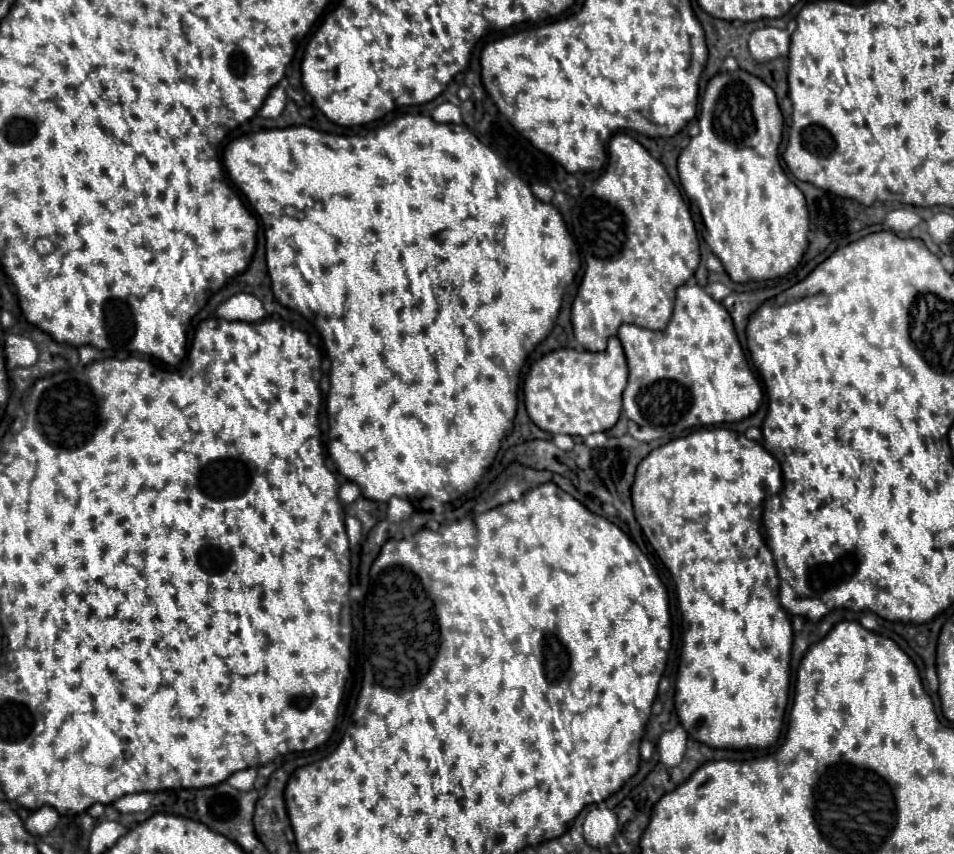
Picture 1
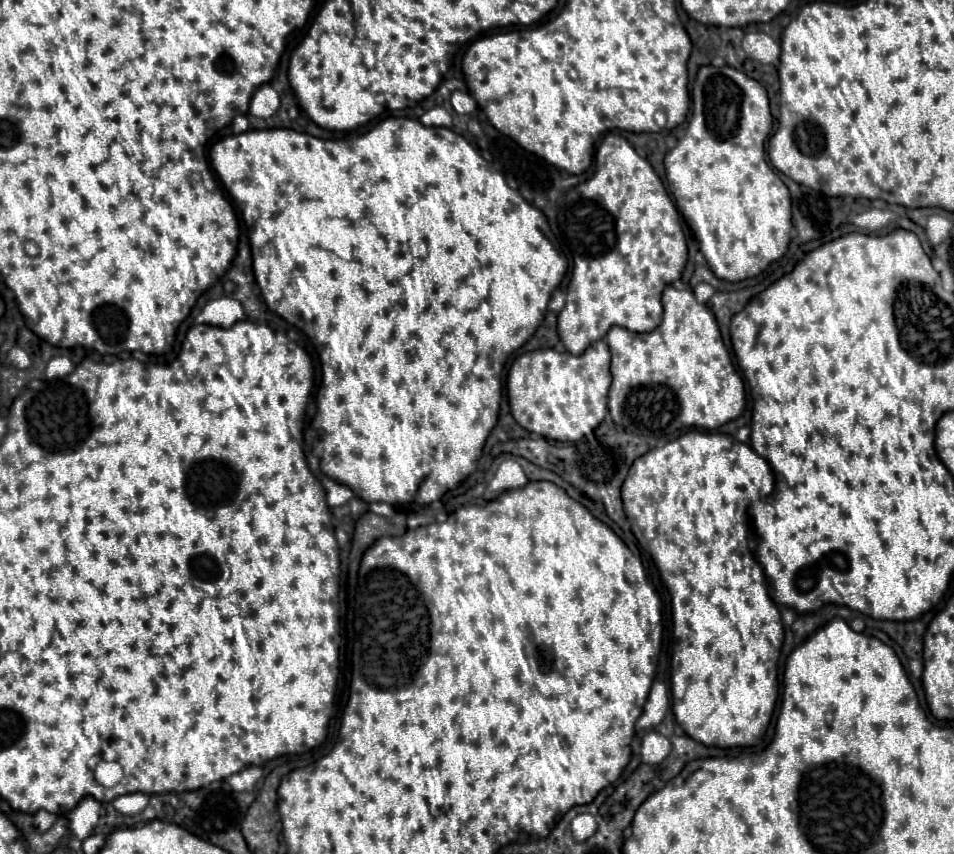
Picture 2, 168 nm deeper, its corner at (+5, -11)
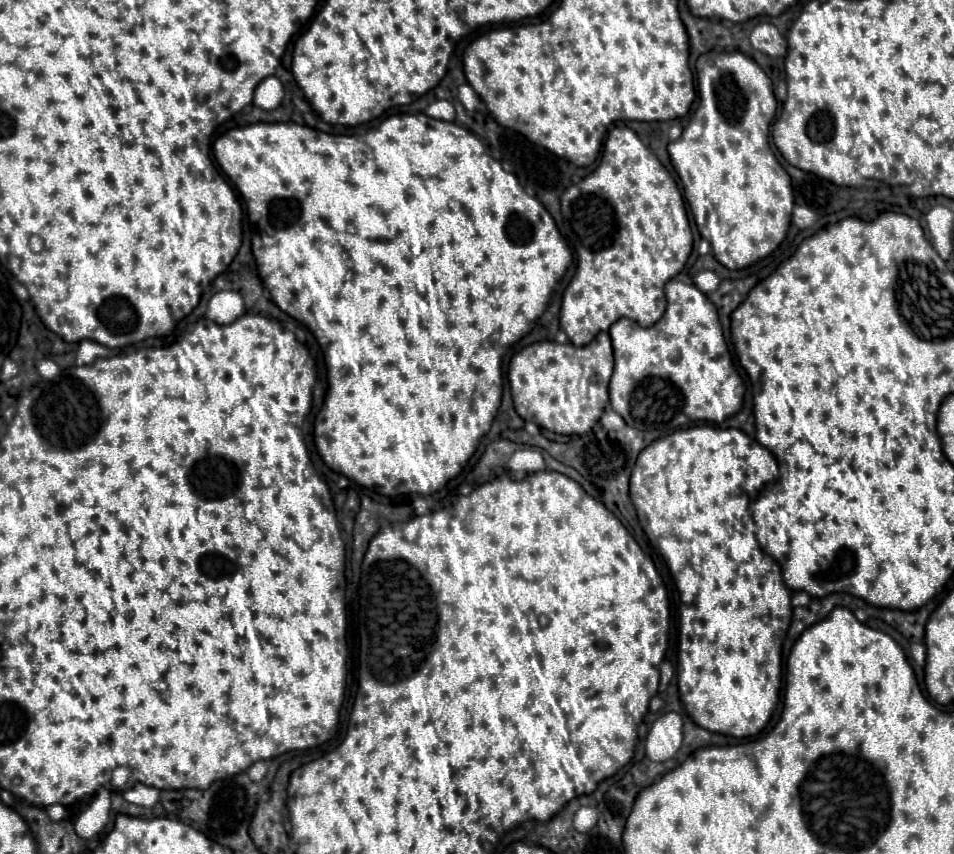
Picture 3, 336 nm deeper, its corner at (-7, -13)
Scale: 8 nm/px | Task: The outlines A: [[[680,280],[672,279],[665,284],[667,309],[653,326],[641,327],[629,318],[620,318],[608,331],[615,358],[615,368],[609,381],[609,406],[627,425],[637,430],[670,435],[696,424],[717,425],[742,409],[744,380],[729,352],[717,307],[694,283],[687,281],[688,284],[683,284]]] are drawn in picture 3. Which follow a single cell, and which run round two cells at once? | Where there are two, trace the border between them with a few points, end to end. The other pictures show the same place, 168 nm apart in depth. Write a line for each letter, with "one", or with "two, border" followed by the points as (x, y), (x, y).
A: one

